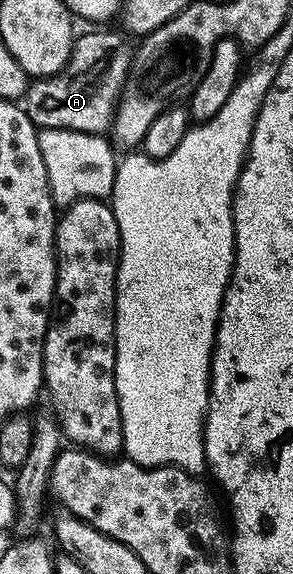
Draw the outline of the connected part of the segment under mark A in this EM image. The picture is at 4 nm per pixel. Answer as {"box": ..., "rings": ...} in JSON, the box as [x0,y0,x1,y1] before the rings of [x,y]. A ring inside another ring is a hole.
{"box":[21,30,135,134],"rings":[[[118,30],[119,32],[87,32],[78,37],[75,41],[75,47],[71,50],[71,56],[67,59],[66,66],[61,69],[57,74],[52,76],[41,76],[35,79],[32,79],[27,85],[27,93],[23,95],[21,101],[21,107],[31,121],[35,123],[36,129],[42,128],[53,128],[59,127],[64,128],[65,130],[73,131],[83,131],[103,134],[110,129],[111,121],[115,119],[115,110],[119,106],[120,99],[123,95],[123,85],[127,82],[127,77],[131,75],[133,71],[133,63],[131,64],[131,59],[135,56],[135,48],[131,45],[132,37],[128,35],[126,31]]]}

